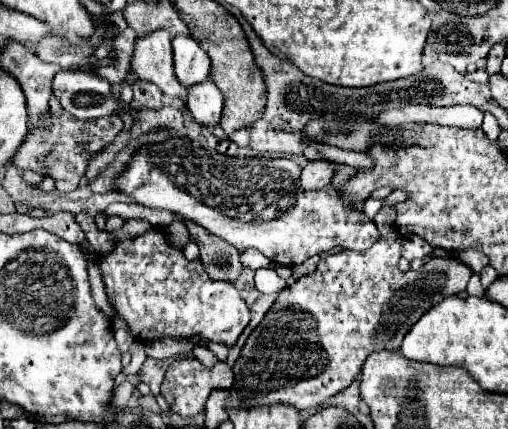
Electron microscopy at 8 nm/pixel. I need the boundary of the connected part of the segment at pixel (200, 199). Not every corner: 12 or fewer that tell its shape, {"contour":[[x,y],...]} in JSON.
{"contour":[[172,136],[116,192],[298,266],[368,250],[374,222],[288,158]]}

